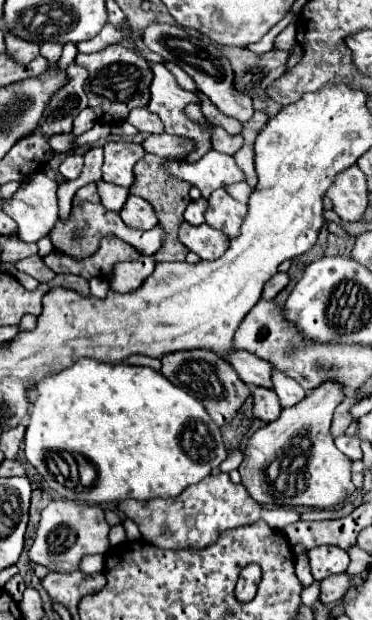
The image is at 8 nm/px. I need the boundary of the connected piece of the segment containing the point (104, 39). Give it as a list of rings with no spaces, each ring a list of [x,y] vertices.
[[[125,22],[123,28],[115,28],[115,26],[111,26],[111,24],[105,24],[103,30],[101,30],[95,38],[77,44],[77,52],[85,52],[85,50],[103,50],[103,48],[111,44],[118,43],[119,40],[125,36],[127,28],[129,28],[127,22]]]

